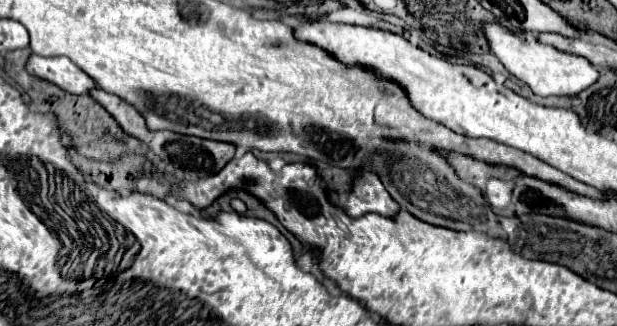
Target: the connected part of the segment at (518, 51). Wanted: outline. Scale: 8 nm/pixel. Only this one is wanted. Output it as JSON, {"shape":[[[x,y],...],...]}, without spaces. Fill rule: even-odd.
{"shape":[[[485,25],[485,35],[489,39],[491,51],[505,65],[505,69],[523,83],[527,83],[531,91],[539,97],[579,95],[581,91],[591,87],[591,83],[599,81],[599,69],[593,67],[585,57],[557,51],[555,47],[543,45],[535,37],[529,37],[527,33],[513,33],[501,25]]]}

